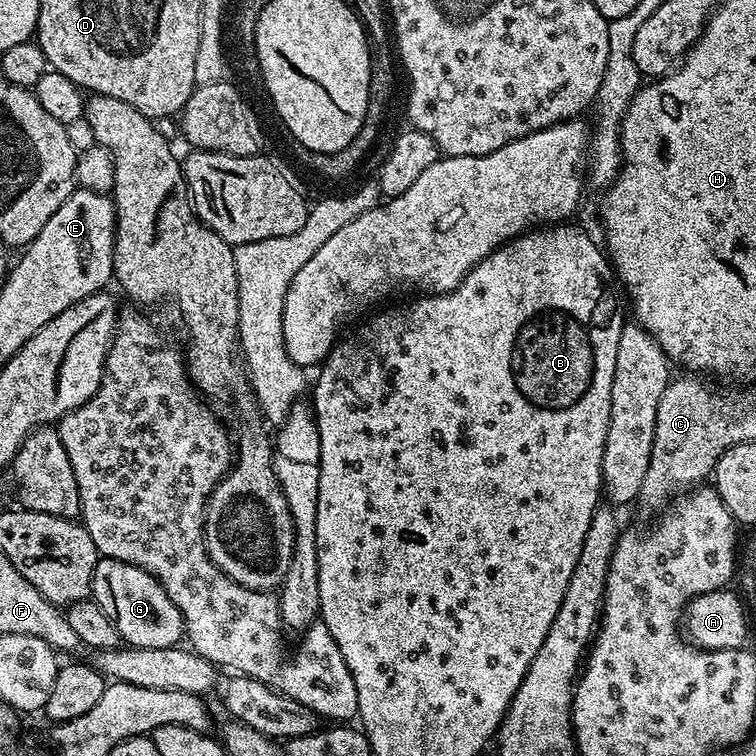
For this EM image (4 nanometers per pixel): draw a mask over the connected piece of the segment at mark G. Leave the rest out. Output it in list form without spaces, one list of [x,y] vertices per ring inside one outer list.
[[[97,559],[92,575],[91,599],[95,600],[96,605],[106,614],[106,618],[110,618],[125,645],[133,648],[174,648],[185,639],[184,619],[178,606],[170,602],[170,594],[166,594],[162,585],[144,568],[121,560]]]

